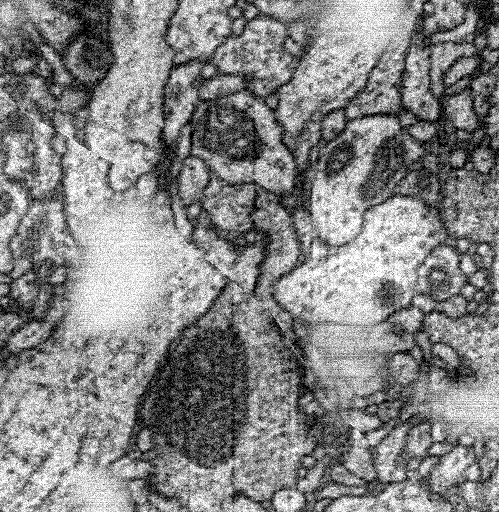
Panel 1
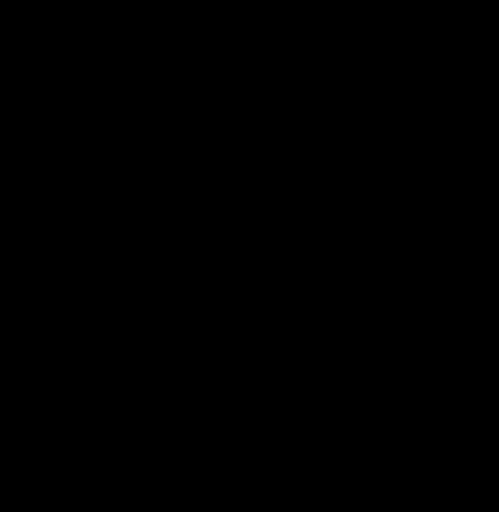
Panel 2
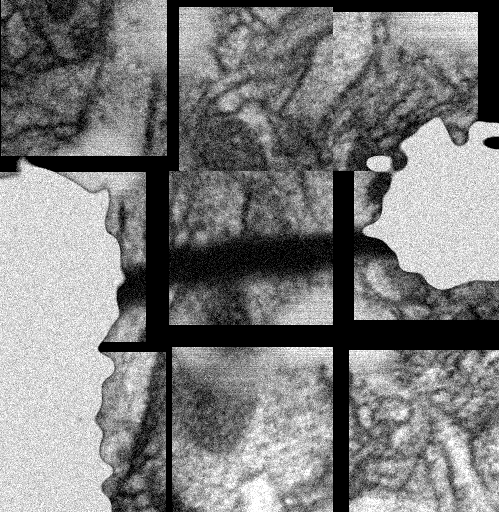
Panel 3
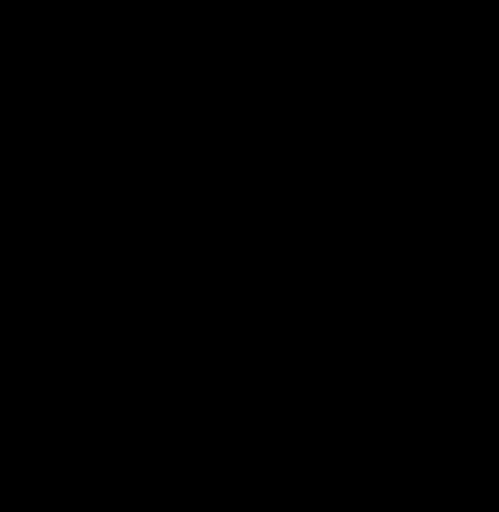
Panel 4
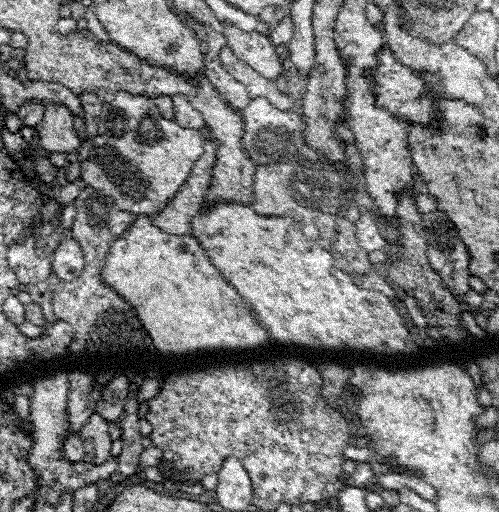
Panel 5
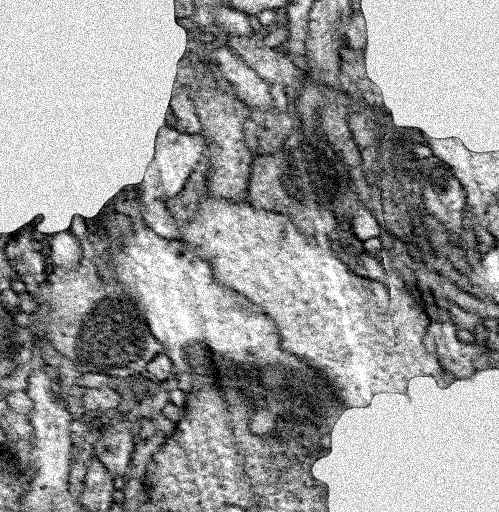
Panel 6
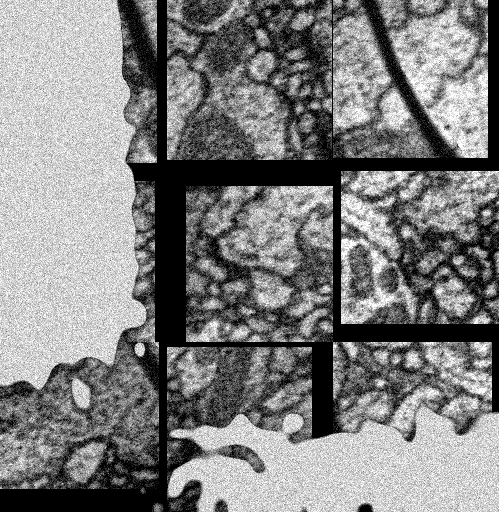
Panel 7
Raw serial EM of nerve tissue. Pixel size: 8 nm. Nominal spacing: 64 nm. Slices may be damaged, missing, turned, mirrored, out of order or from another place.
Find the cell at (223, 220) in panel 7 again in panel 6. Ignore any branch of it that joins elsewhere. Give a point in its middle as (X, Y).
(440, 338)

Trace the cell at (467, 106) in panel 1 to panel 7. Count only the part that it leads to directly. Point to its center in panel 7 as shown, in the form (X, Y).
(452, 296)

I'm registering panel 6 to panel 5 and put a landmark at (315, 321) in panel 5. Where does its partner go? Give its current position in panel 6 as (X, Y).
(311, 311)

